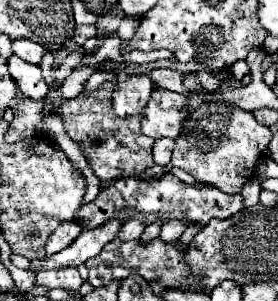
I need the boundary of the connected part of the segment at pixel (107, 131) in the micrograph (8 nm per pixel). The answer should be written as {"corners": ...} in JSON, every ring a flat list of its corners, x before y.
{"corners":[[104,82,92,92,80,92,72,100,64,100,56,114,64,122,64,130,76,144,82,146,82,154,92,166,98,180,112,180,122,176,138,176,144,168,152,166,154,140,140,132,140,116,120,118,112,108,112,82]]}

